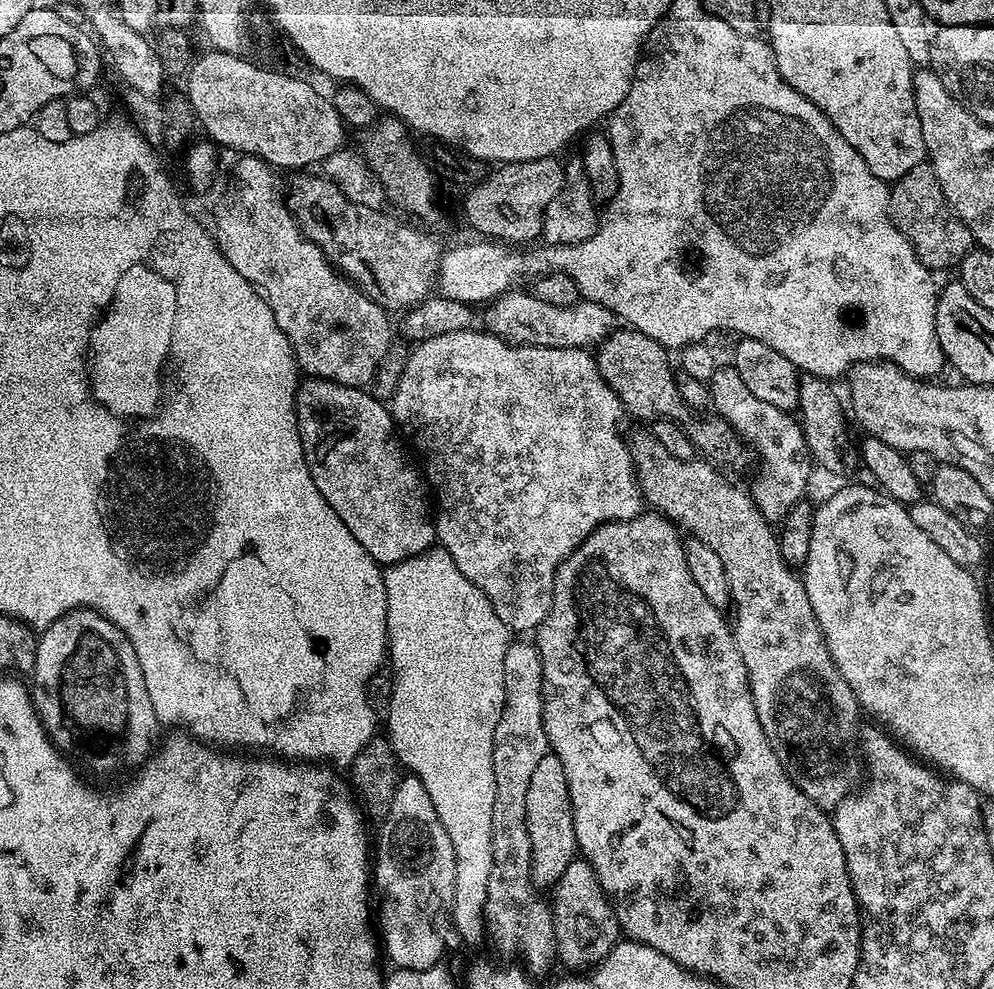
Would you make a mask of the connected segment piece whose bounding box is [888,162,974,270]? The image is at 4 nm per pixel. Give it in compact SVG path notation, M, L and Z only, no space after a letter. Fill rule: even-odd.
M927 162L914 166L910 174L898 178L891 185L888 216L896 229L910 242L910 246L914 246L914 254L929 270L955 269L974 247L970 230L948 205L946 194L942 194L942 186L931 164Z

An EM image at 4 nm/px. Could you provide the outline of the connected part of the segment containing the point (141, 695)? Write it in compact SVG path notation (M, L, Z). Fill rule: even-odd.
M93 608L70 610L39 633L36 661L30 673L30 691L48 739L81 769L89 768L96 776L131 773L152 755L157 743L158 721L150 694L146 694L146 678L142 678L138 654L134 654L130 638Z

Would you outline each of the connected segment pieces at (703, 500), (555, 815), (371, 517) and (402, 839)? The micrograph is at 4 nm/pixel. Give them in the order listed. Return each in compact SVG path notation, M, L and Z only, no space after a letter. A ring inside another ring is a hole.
M648 430L636 432L633 436L630 436L630 447L632 449L632 461L636 467L636 481L640 484L640 495L661 516L667 516L673 524L681 529L686 528L689 537L700 539L710 546L710 549L718 554L719 560L722 562L723 569L726 572L726 581L729 583L730 608L731 611L736 611L736 617L731 617L730 620L732 637L736 640L738 654L742 654L742 662L746 662L748 685L754 698L754 710L758 710L758 722L762 722L762 730L766 734L766 738L770 742L778 762L782 762L788 777L796 783L798 790L802 790L802 794L806 794L806 798L810 798L810 802L814 802L825 810L835 810L838 802L842 802L842 798L846 798L848 793L857 787L858 781L862 776L862 753L858 747L858 728L856 732L856 723L859 722L860 716L862 717L862 709L860 703L856 700L854 690L850 690L846 678L842 678L838 666L834 666L834 658L830 658L830 650L826 646L824 635L818 626L818 620L814 618L814 610L810 606L810 598L806 598L803 579L798 575L795 567L789 567L783 560L782 550L779 548L777 529L760 513L758 506L752 501L751 495L745 489L743 492L742 489L735 488L723 476L725 473L717 470L709 461L703 458L693 458L690 460L674 458L674 454L669 454L666 451L666 446L662 446L662 442L658 442L658 438L654 438L651 431Z
M551 754L544 756L542 762L538 762L538 766L534 766L534 775L530 777L530 786L526 790L526 830L530 830L530 842L532 843L532 882L537 886L555 885L556 879L562 874L562 870L566 870L566 866L570 866L570 862L577 859L578 849L576 846L576 835L574 834L574 814L572 813L572 803L570 802L570 786L566 782L566 770L562 768L562 762L556 756Z
M304 378L301 379L300 389L296 392L296 428L299 430L300 440L304 444L304 457L308 463L310 474L314 478L314 486L318 486L322 498L326 498L326 502L330 502L330 510L334 510L334 514L338 514L338 518L342 518L346 530L350 530L350 534L354 534L354 538L358 538L358 542L362 542L366 554L374 557L377 564L381 566L396 564L400 560L408 559L411 556L418 555L420 552L431 549L437 543L434 512L431 507L428 509L428 500L430 504L429 485L426 483L421 469L417 465L415 468L408 461L408 456L404 453L405 445L398 435L396 421L393 420L389 405L385 401L379 400L372 395L371 391L362 388L342 386L332 380Z
M414 774L401 775L394 790L394 802L384 815L380 828L380 841L374 844L374 892L380 895L380 932L382 952L389 956L395 967L406 970L426 970L441 963L444 952L444 935L450 932L450 904L447 899L428 900L428 896L451 898L456 885L456 863L454 846L450 843L450 834L426 794L426 786Z

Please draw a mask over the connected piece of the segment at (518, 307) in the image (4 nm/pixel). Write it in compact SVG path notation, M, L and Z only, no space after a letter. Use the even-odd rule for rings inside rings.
M513 290L491 301L483 309L487 331L501 336L509 344L529 344L547 348L595 349L618 328L618 318L606 306L583 298L570 306L550 306L531 291Z

